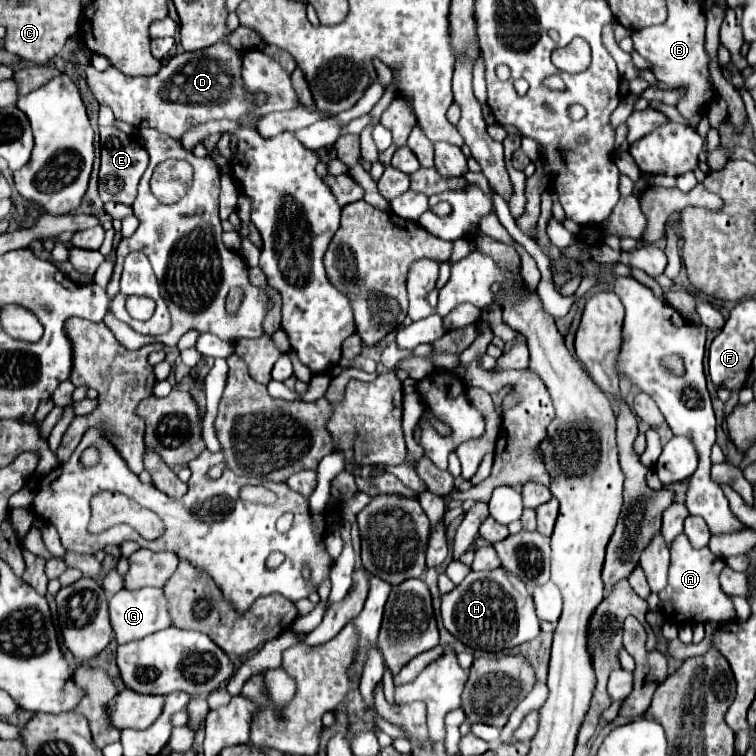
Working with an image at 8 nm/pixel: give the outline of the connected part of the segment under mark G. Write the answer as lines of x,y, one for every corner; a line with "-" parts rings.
143,587
143,589
121,589
115,593
109,601
109,613
111,613
111,625
115,631
117,643
129,643
135,639
143,639
155,631
161,631
171,625
171,615
167,609
167,599
163,589
157,587

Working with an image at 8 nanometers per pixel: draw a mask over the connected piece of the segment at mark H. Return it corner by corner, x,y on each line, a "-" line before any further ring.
505,569
471,571
461,585
441,599
443,625
461,643
479,651
503,651
539,635
539,619
535,613
533,597
515,575

